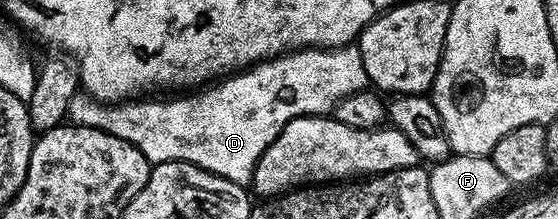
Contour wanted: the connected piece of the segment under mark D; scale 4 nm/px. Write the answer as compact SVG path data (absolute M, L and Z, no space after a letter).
M360 47L343 48L302 48L295 52L286 52L283 56L274 56L272 60L263 60L214 83L202 96L185 94L182 100L169 100L164 104L157 98L133 98L128 102L102 102L88 94L78 94L69 103L68 119L83 128L98 128L115 134L131 142L145 157L150 165L182 160L227 178L231 182L245 186L252 181L253 171L267 146L291 122L300 116L323 116L332 113L337 103L356 92L366 91L369 79L367 70L363 70L363 54Z

